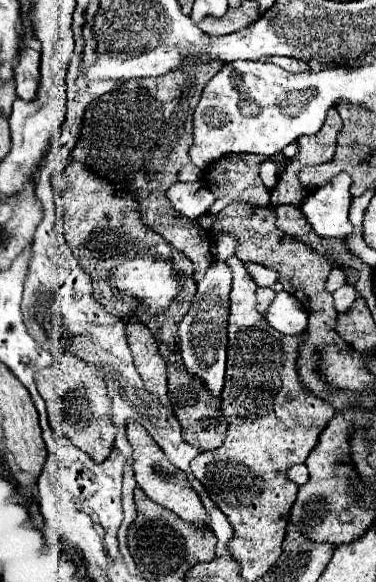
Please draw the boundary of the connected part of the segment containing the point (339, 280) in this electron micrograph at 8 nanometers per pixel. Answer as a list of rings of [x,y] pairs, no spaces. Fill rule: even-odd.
[[[333,269],[331,271],[331,275],[329,275],[329,279],[327,279],[327,291],[335,291],[335,289],[339,289],[339,287],[343,287],[347,281],[345,281],[345,273],[341,271],[341,269]]]

